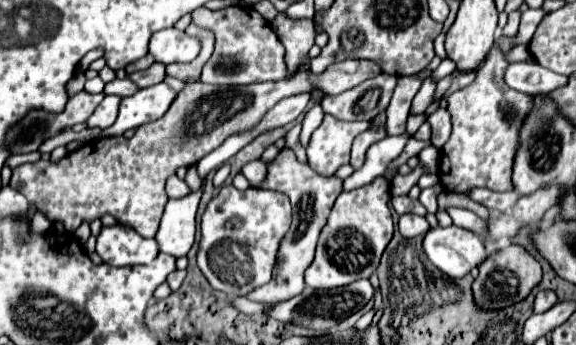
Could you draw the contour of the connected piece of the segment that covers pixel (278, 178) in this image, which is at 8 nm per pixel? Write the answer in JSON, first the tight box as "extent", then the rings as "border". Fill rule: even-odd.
{"extent":[247,149,343,305],"border":[[[283,149],[277,155],[277,159],[267,167],[267,179],[261,187],[263,189],[275,189],[275,191],[281,191],[281,193],[289,195],[291,205],[293,205],[293,225],[291,225],[291,231],[281,241],[281,251],[277,255],[277,265],[273,269],[273,281],[263,285],[263,287],[257,287],[255,291],[251,291],[247,295],[251,301],[271,305],[271,303],[277,303],[277,301],[287,301],[287,299],[291,299],[291,297],[295,297],[303,291],[303,287],[305,287],[303,273],[313,261],[319,231],[327,223],[333,201],[341,193],[341,183],[343,181],[337,179],[337,177],[317,175],[317,171],[313,171],[309,165],[299,163],[291,149]]]}

